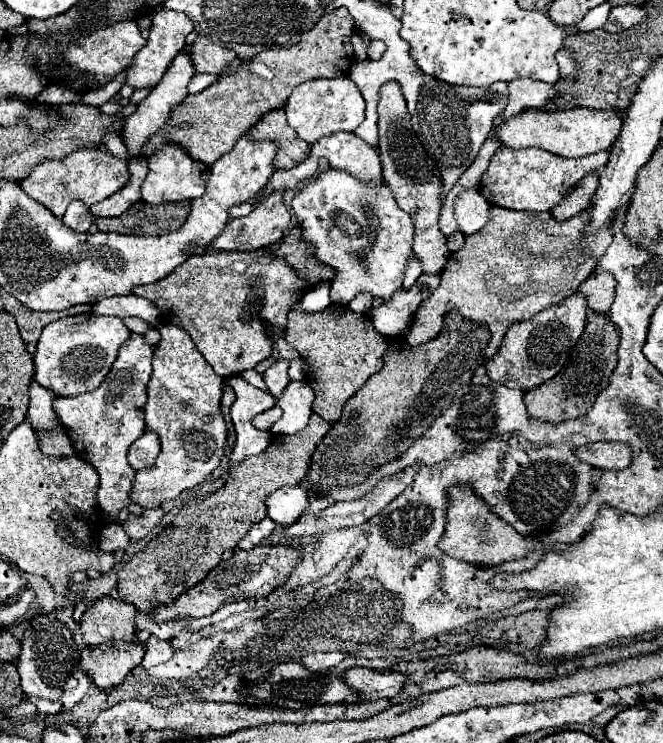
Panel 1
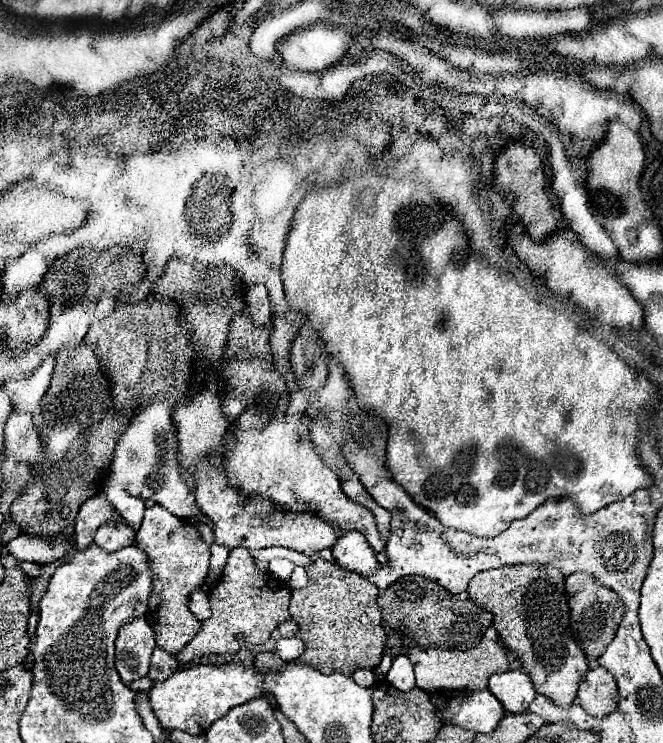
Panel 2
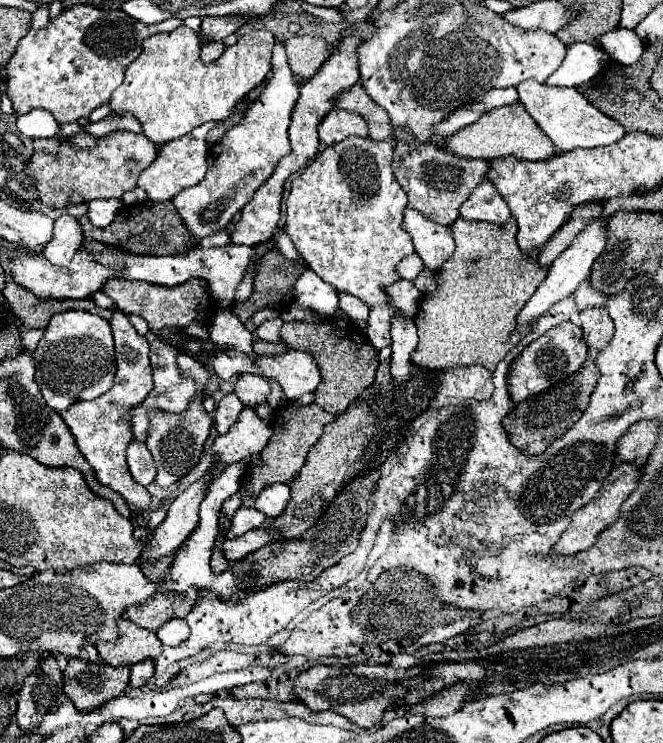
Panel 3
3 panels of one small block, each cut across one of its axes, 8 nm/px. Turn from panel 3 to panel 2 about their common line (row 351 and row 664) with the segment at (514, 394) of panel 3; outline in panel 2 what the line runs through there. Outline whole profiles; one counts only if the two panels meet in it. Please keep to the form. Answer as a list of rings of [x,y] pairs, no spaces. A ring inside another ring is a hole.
[[[518,564],[484,570],[468,582],[468,594],[476,604],[490,610],[500,640],[524,662],[536,692],[562,708],[572,704],[578,684],[588,670],[588,660],[570,634],[570,608],[562,572],[550,564]]]

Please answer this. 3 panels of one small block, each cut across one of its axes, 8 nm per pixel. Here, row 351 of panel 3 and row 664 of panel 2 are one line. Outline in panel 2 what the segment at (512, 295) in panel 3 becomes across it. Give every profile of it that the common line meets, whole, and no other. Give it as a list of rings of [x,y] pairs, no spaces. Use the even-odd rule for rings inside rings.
[[[492,626],[484,632],[484,638],[480,640],[480,644],[476,648],[470,648],[470,650],[428,648],[428,650],[424,650],[424,648],[414,644],[414,646],[408,648],[408,656],[410,656],[412,664],[414,664],[416,686],[426,690],[426,692],[434,692],[434,690],[462,690],[462,688],[484,690],[488,686],[488,678],[492,674],[510,670],[508,648],[498,638],[498,632]]]

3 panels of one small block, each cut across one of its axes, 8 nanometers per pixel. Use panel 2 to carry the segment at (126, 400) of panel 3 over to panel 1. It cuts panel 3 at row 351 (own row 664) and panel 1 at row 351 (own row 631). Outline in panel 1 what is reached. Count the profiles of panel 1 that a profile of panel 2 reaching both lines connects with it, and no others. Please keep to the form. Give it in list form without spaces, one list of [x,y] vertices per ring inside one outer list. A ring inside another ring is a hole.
[[[132,334],[128,342],[118,350],[118,358],[110,368],[104,382],[92,390],[78,396],[66,396],[54,400],[54,410],[62,420],[66,434],[72,440],[76,456],[90,462],[98,476],[98,506],[110,518],[118,518],[118,512],[130,504],[130,488],[134,480],[134,470],[128,464],[128,448],[146,430],[144,406],[146,406],[146,384],[152,374],[152,346],[144,342],[140,334]]]

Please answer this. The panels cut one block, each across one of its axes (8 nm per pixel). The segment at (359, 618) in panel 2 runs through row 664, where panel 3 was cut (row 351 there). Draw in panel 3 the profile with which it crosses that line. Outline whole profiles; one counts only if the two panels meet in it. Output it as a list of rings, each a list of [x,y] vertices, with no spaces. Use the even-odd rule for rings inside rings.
[[[326,318],[324,324],[284,322],[280,328],[280,338],[288,348],[306,350],[316,358],[322,380],[314,392],[314,402],[322,406],[326,412],[344,412],[374,382],[378,368],[378,352],[370,346],[368,338],[352,324],[348,324],[346,328],[338,328],[334,326],[332,318]]]

